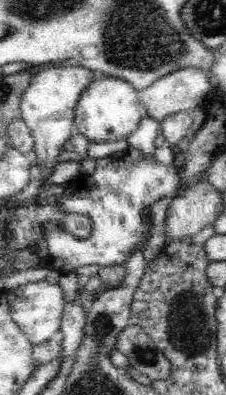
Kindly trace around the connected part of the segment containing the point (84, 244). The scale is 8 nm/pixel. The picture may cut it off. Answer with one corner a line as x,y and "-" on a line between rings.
130,146
123,151
111,153
96,160
94,171
94,187
74,187
69,184
61,195
61,205
70,213
82,213
92,222
90,237
78,239
68,232
52,229
48,240
40,245
35,253
40,263
52,270
59,270
64,275
71,275
77,267
84,265
100,265
109,267
112,264
124,264
129,257
138,253
134,249
144,247
144,225
142,225
142,209
146,212
148,205
166,197
178,195
178,171
172,165
162,165
154,159
140,159
140,150

